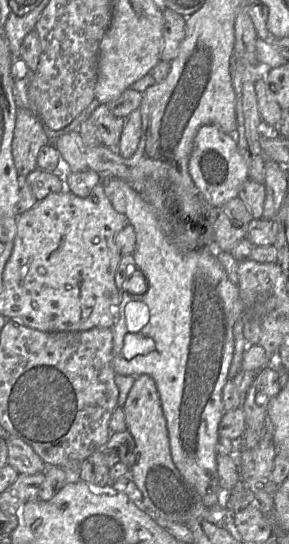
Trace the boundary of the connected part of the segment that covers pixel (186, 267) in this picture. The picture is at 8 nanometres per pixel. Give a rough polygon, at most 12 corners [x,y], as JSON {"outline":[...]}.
{"outline":[[129,183],[136,234],[115,374],[151,376],[172,460],[205,506],[243,317],[217,250],[183,252]]}

